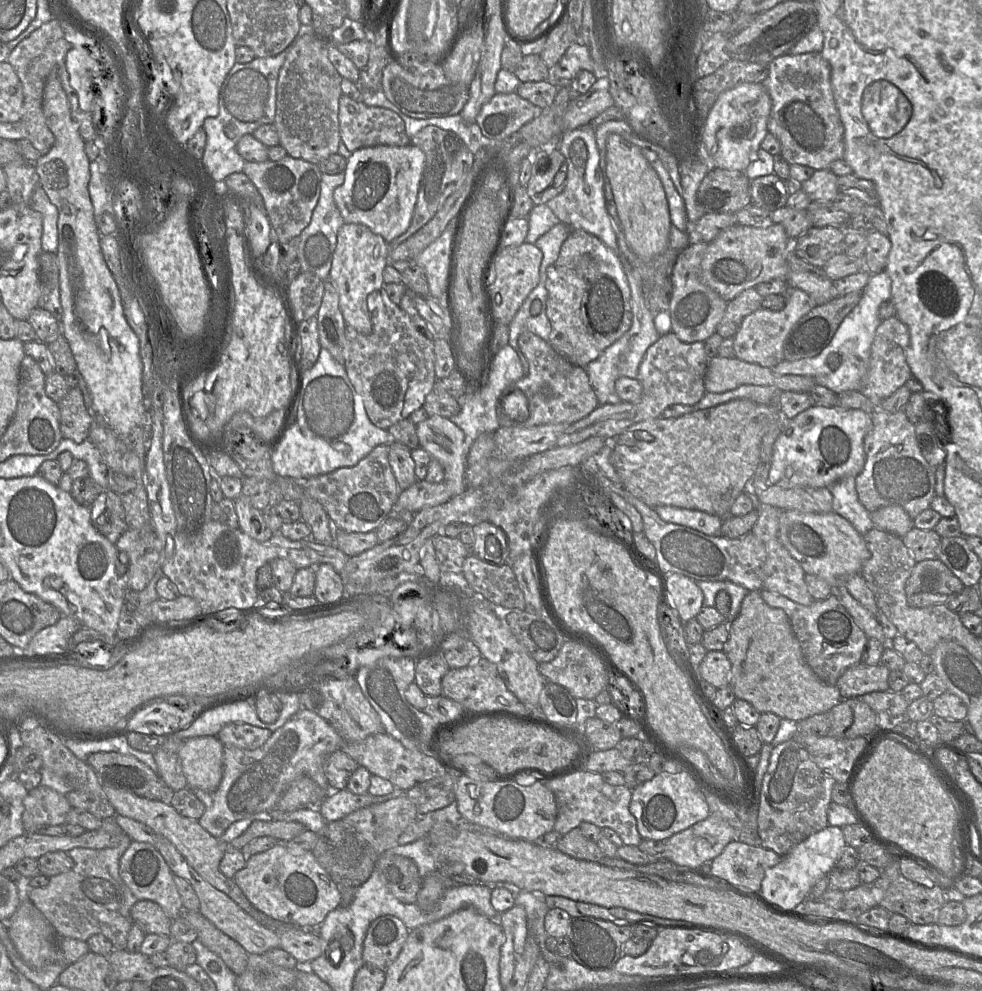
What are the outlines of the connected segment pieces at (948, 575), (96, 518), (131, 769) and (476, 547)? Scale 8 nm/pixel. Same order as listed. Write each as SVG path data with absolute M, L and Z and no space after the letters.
M939 559L917 562L905 584L907 602L923 608L947 604L965 588L961 580Z
M111 490L97 496L90 512L93 526L113 544L128 529L122 501Z
M97 752L86 758L102 786L125 790L150 800L172 799L174 791L160 775L136 757L118 752Z
M489 521L474 525L475 541L470 548L481 560L495 565L511 564L506 533Z

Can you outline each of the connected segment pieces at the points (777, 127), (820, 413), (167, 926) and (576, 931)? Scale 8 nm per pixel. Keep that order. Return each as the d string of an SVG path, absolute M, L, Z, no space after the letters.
M820 52L785 54L772 60L769 74L761 83L771 99L771 110L767 121L768 133L780 142L780 155L790 164L808 166L814 170L829 169L835 160L843 159L845 152L844 127L836 108L831 87L831 69Z
M813 405L796 417L785 420L774 442L769 484L785 489L828 488L845 477L856 477L865 465L864 440L872 428L871 414L840 406Z
M137 901L130 910L130 917L133 924L138 925L146 935L170 935L172 920L153 901Z
M589 916L571 917L566 936L571 957L592 970L613 968L621 947L632 935L632 926L619 926Z

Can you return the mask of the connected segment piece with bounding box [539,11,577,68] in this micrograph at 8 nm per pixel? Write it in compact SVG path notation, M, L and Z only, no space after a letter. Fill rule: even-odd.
M566 11L562 23L546 37L544 48L539 55L546 66L551 68L576 41L577 31L569 22L568 11Z

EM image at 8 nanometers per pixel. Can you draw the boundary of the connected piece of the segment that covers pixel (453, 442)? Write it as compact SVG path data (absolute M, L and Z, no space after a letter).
M429 416L415 424L419 446L436 459L444 469L444 483L451 498L465 492L467 457L464 432L449 418Z

